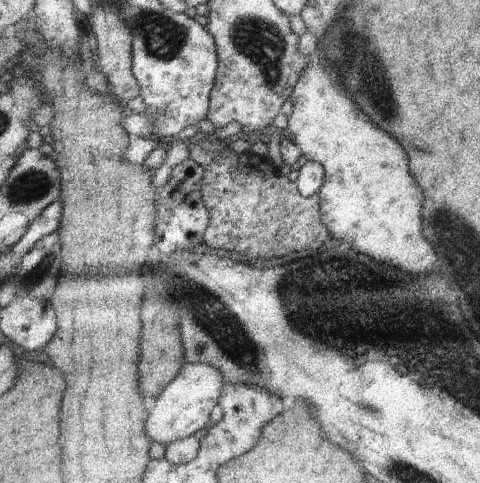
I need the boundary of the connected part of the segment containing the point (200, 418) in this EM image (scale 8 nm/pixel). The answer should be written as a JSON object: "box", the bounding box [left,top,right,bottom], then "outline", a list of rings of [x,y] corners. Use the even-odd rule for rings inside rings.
{"box":[146,364,223,446],"outline":[[[186,364],[175,381],[150,404],[146,427],[150,441],[169,446],[175,440],[192,436],[197,430],[205,428],[207,422],[211,421],[213,408],[222,399],[223,382],[223,374],[209,364]]]}

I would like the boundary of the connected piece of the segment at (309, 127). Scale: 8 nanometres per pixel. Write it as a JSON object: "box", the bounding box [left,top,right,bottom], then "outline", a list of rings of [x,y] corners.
{"box":[285,50,439,282],"outline":[[[315,50],[311,55],[311,64],[302,74],[290,102],[294,111],[288,117],[288,127],[285,134],[297,146],[307,161],[314,161],[325,168],[325,183],[320,191],[322,222],[337,242],[351,244],[357,252],[363,252],[377,260],[387,268],[395,268],[405,276],[417,276],[419,282],[429,282],[439,276],[439,256],[425,238],[421,208],[423,208],[423,190],[417,186],[411,170],[409,156],[403,146],[377,128],[363,110],[347,96],[347,92],[339,84],[339,74],[331,68],[325,52]]]}

